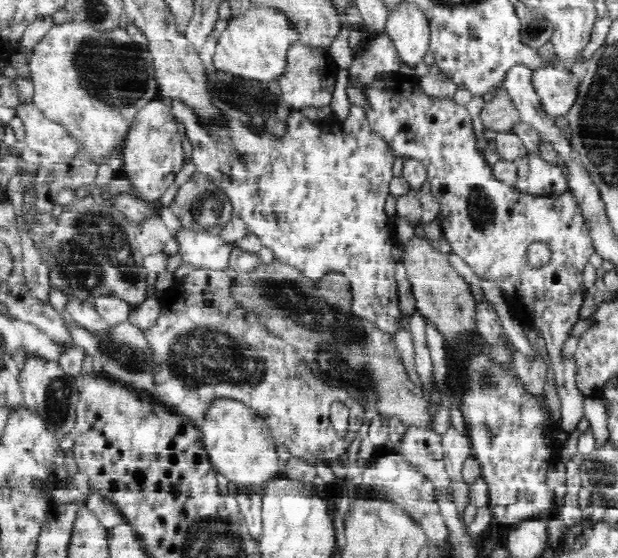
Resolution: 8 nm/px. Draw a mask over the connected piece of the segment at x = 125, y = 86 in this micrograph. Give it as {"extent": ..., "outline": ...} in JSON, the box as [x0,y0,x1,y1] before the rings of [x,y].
{"extent":[28,20,160,169],"outline":[[[72,20],[53,24],[31,50],[28,66],[34,85],[32,104],[42,111],[47,119],[66,127],[71,135],[80,139],[86,147],[85,150],[94,154],[93,161],[106,161],[112,169],[120,169],[121,145],[133,117],[141,107],[160,95],[151,65],[145,57],[141,57],[139,47],[133,45],[129,34],[125,33],[125,30],[117,29],[103,35],[91,29],[90,24]]]}

